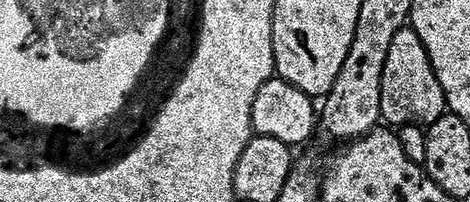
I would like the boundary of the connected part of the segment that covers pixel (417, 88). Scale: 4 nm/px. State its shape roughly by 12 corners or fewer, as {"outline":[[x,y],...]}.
{"outline":[[399,30],[383,65],[381,120],[429,127],[445,90],[421,38]]}

